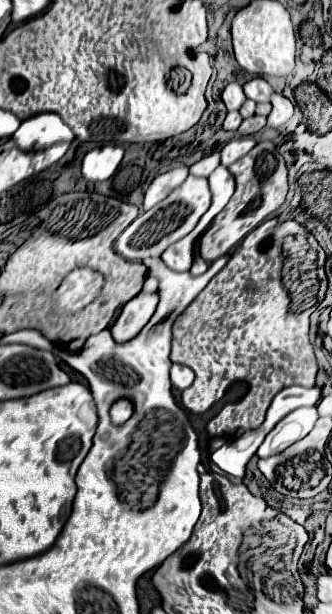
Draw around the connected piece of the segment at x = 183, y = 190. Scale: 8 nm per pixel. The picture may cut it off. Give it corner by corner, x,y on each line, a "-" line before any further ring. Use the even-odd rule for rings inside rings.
189,176
163,202
159,202
145,214
137,216
115,240
115,250
127,260
143,260
149,256
161,256
165,248
169,248
173,242
181,240
185,234
189,234
195,228
199,218
207,212
209,204
211,204
211,194
207,186
207,178

